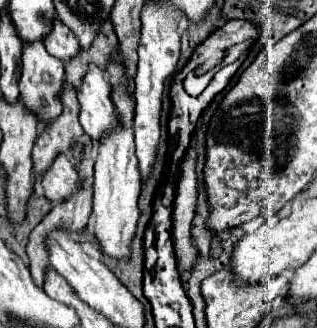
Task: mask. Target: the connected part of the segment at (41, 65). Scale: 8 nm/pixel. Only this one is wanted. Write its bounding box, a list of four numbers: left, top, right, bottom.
[19,41,65,123]

